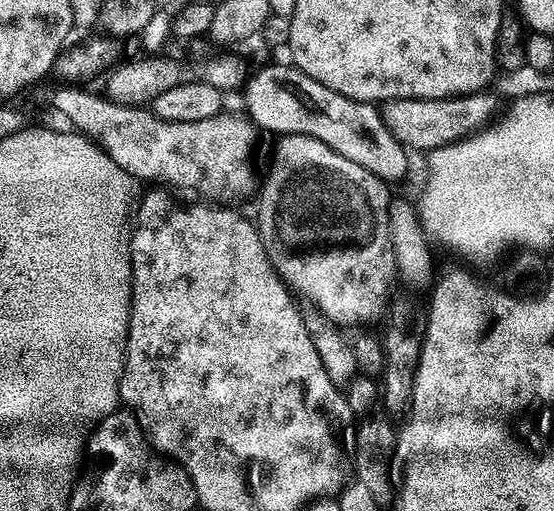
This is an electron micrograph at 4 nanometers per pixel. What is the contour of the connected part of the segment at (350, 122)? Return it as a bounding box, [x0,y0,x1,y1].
[245,64,408,184]

